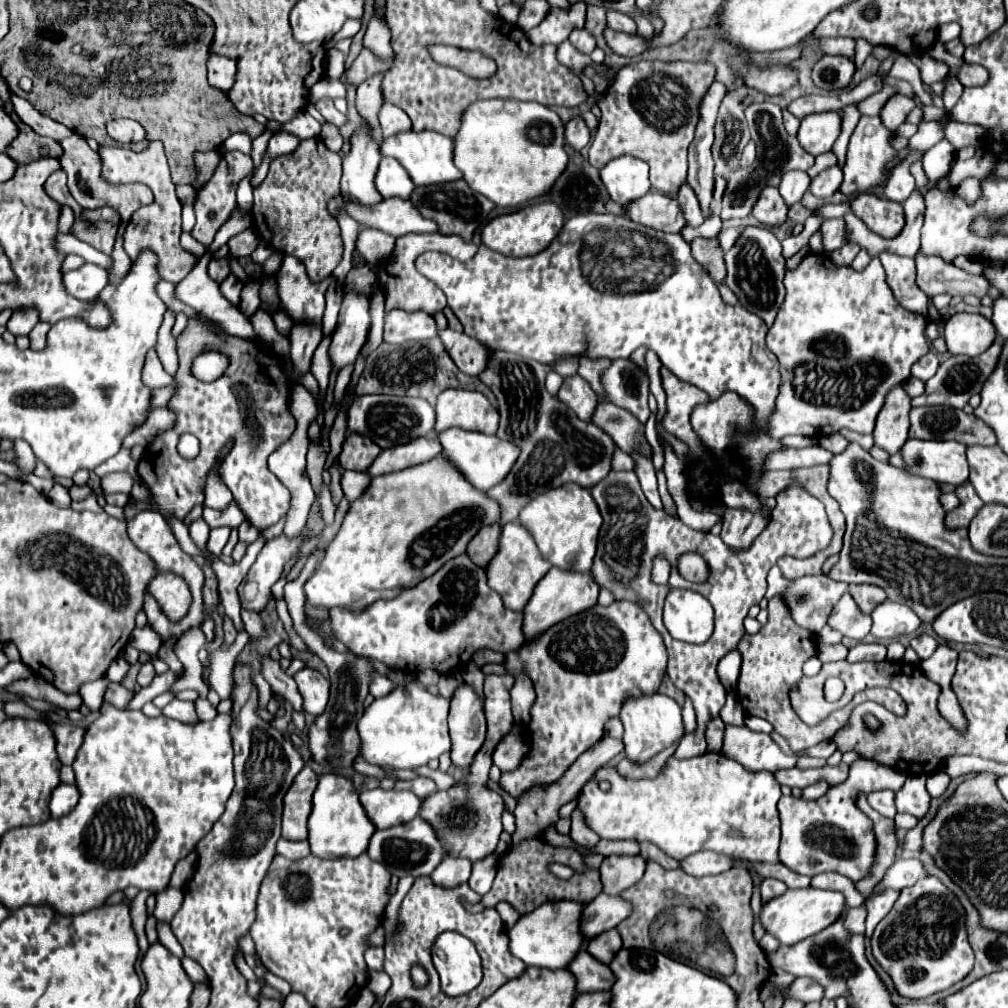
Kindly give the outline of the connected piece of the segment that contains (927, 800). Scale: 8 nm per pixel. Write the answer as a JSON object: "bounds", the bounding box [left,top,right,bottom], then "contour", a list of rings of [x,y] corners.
{"bounds":[895,775,931,819],"contour":[[[925,775],[907,777],[905,785],[897,791],[897,799],[895,799],[899,813],[909,813],[917,819],[925,817],[931,805],[931,795],[925,789],[925,779],[927,779]]]}

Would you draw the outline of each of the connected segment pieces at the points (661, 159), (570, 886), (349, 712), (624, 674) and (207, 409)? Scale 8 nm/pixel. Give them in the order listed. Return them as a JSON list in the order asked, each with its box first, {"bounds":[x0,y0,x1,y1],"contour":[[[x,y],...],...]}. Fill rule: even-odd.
[{"bounds":[589,61,715,195],"contour":[[[635,61],[619,69],[615,75],[609,91],[599,101],[601,109],[601,123],[597,129],[597,135],[589,149],[589,163],[597,169],[605,167],[607,161],[621,157],[621,155],[633,155],[637,159],[643,159],[651,167],[651,185],[653,189],[675,195],[681,183],[687,177],[687,149],[693,141],[693,131],[699,119],[699,103],[705,95],[707,87],[715,79],[715,67],[711,63],[689,63],[689,61],[677,61],[677,63],[663,63],[663,61]]]},{"bounds":[481,841,601,915],"contour":[[[521,841],[519,847],[511,847],[505,855],[503,861],[499,861],[497,867],[497,877],[493,881],[491,891],[487,897],[481,899],[481,909],[485,907],[495,907],[499,901],[511,903],[521,915],[537,909],[537,905],[543,905],[545,901],[557,901],[557,899],[575,899],[575,901],[591,901],[601,893],[601,879],[599,879],[599,869],[587,869],[581,855],[575,849],[567,847],[553,847],[543,841]],[[551,863],[561,863],[567,865],[575,871],[575,875],[567,881],[557,879],[547,865]]]},{"bounds":[285,549,375,767],"contour":[[[313,549],[313,553],[311,553],[309,561],[305,563],[299,579],[285,585],[285,603],[287,603],[287,609],[289,609],[289,615],[293,619],[293,627],[295,627],[297,635],[313,649],[313,653],[317,653],[325,661],[325,665],[329,669],[329,679],[331,679],[331,699],[327,703],[327,709],[309,727],[309,749],[313,753],[313,759],[321,765],[329,765],[329,763],[337,765],[339,763],[341,767],[349,767],[351,761],[361,751],[361,737],[357,737],[357,721],[361,719],[361,713],[365,711],[363,701],[369,693],[369,677],[375,673],[375,667],[373,667],[371,659],[365,659],[365,657],[359,657],[359,655],[353,655],[353,653],[339,653],[335,649],[325,647],[323,641],[319,639],[319,635],[315,635],[315,631],[309,629],[309,625],[305,623],[303,585],[315,573],[317,559],[319,559],[319,551]]]},{"bounds":[499,601,667,799],"contour":[[[615,601],[615,603],[611,603],[609,607],[595,605],[595,607],[591,607],[591,609],[583,611],[583,613],[577,613],[577,615],[573,615],[573,617],[567,617],[565,621],[559,621],[557,625],[551,625],[545,633],[541,633],[541,635],[537,635],[537,637],[533,637],[533,639],[525,639],[525,643],[521,645],[521,649],[505,653],[505,663],[503,663],[503,667],[507,669],[507,673],[511,673],[511,675],[515,675],[515,677],[521,675],[521,673],[527,675],[527,677],[531,679],[533,687],[535,687],[535,693],[537,693],[535,703],[531,705],[531,721],[529,721],[529,743],[531,743],[531,749],[529,749],[529,753],[525,755],[525,759],[521,761],[521,767],[517,767],[515,771],[503,773],[503,775],[501,775],[501,781],[499,781],[499,785],[501,785],[501,789],[503,789],[505,793],[509,793],[513,799],[519,799],[523,793],[527,793],[527,791],[533,789],[533,787],[543,787],[543,789],[545,789],[545,787],[549,787],[551,783],[559,781],[559,779],[563,777],[565,769],[569,769],[569,765],[573,765],[573,761],[577,761],[577,757],[579,757],[585,749],[593,747],[593,745],[603,737],[607,719],[613,717],[613,715],[619,715],[621,705],[623,705],[629,697],[653,695],[653,693],[659,691],[659,685],[661,685],[663,675],[665,675],[665,669],[667,669],[667,649],[665,649],[663,637],[653,629],[653,625],[651,625],[647,613],[641,609],[641,605],[631,603],[631,601]]]},{"bounds":[123,315,295,529],"contour":[[[199,315],[199,317],[189,319],[183,333],[177,337],[177,357],[179,357],[179,369],[173,377],[177,387],[175,387],[173,397],[167,403],[167,407],[177,415],[177,421],[171,429],[155,435],[155,439],[145,447],[145,453],[137,465],[137,473],[141,477],[141,483],[147,487],[151,499],[143,501],[137,497],[129,497],[127,505],[123,507],[125,521],[131,521],[137,513],[141,513],[145,509],[153,509],[165,517],[185,519],[185,515],[195,505],[203,505],[207,475],[215,469],[219,473],[221,481],[233,493],[233,499],[237,501],[237,505],[241,505],[241,509],[245,509],[245,517],[249,517],[249,523],[255,529],[265,529],[265,527],[277,523],[287,513],[291,495],[289,495],[289,489],[267,469],[267,457],[275,449],[279,449],[279,445],[283,445],[295,431],[295,417],[289,413],[289,379],[287,379],[285,371],[281,369],[279,355],[273,351],[263,351],[261,347],[257,347],[241,337],[233,337],[227,331],[223,331],[221,325]],[[205,349],[217,349],[221,353],[229,353],[231,365],[225,371],[225,375],[219,377],[215,383],[203,383],[191,375],[191,351],[205,351]],[[183,433],[191,433],[199,439],[201,449],[199,449],[199,455],[193,459],[181,457],[177,451],[177,443]],[[229,441],[233,441],[231,451],[227,455],[221,455],[221,449]]]}]

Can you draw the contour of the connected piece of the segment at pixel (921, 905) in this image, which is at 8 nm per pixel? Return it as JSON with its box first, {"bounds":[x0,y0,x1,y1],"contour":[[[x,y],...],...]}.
{"bounds":[871,877,973,999],"contour":[[[925,877],[925,879],[917,881],[915,885],[901,891],[895,907],[877,925],[877,929],[871,937],[873,955],[881,963],[881,967],[889,973],[889,977],[893,979],[899,995],[909,997],[909,999],[929,997],[937,991],[943,991],[943,989],[959,983],[963,977],[967,977],[967,973],[973,969],[973,949],[967,939],[965,919],[967,919],[967,915],[965,915],[963,905],[937,877]]]}

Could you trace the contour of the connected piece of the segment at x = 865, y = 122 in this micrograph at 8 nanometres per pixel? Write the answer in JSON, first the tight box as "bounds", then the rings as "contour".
{"bounds":[839,115,897,195],"contour":[[[869,115],[861,117],[859,125],[855,127],[855,131],[851,135],[849,149],[847,149],[847,159],[845,159],[845,165],[843,165],[845,179],[839,187],[839,191],[843,195],[863,193],[869,187],[873,187],[875,181],[879,181],[881,177],[885,177],[885,179],[889,177],[889,175],[885,175],[885,163],[895,159],[895,155],[897,155],[897,151],[889,145],[889,139],[891,139],[891,133],[881,125],[879,117],[869,117]]]}

